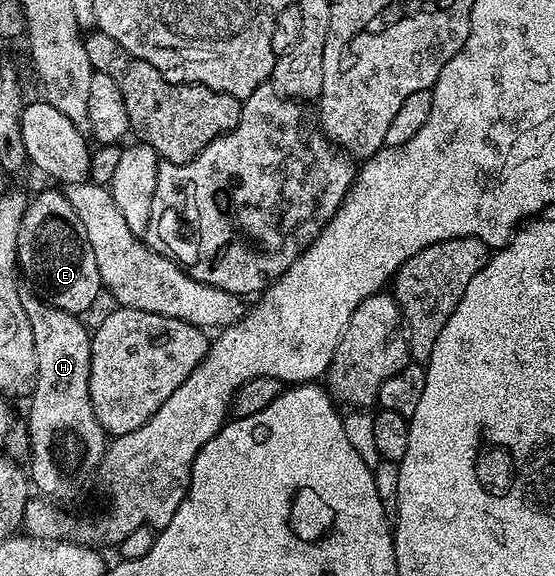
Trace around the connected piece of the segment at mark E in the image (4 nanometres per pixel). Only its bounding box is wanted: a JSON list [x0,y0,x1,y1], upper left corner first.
[16,189,102,316]

